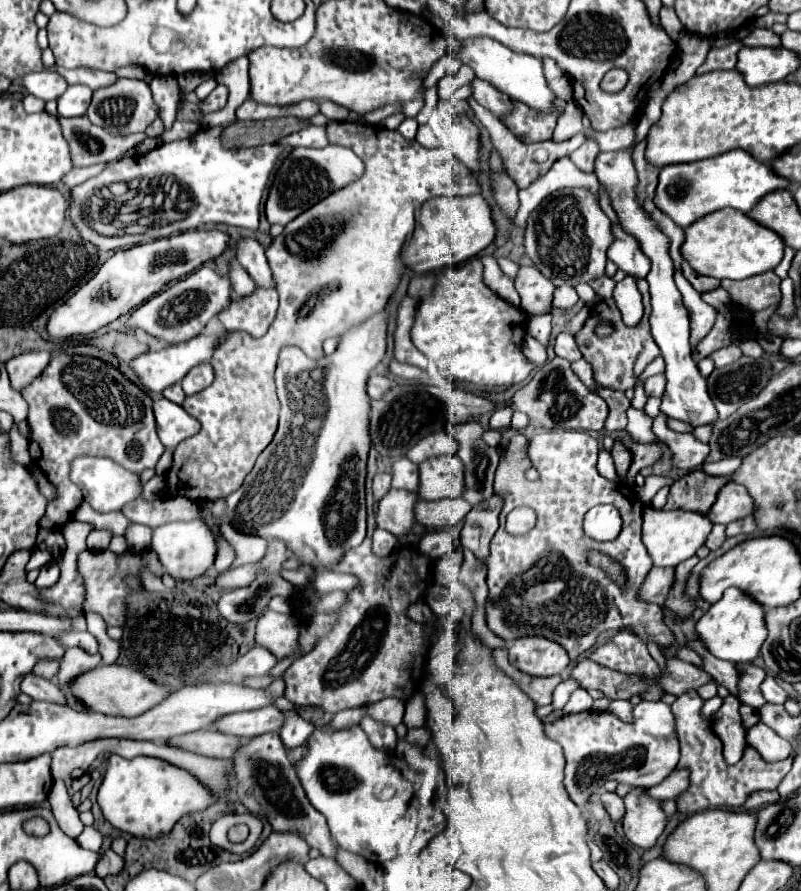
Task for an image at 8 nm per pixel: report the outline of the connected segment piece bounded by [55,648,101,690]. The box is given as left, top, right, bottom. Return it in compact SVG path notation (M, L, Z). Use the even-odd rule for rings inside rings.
M65 648L65 654L59 660L59 672L55 676L55 682L61 690L67 690L75 678L79 678L83 672L97 668L99 664L99 654L87 654L81 648Z

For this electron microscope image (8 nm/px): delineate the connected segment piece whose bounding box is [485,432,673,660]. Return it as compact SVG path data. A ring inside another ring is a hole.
M545 432L541 434L541 442L533 444L533 458L531 464L539 472L539 480L531 482L527 478L517 478L517 468L513 468L513 440L505 448L505 456L497 468L495 476L495 492L503 500L503 510L499 514L499 528L491 540L491 554L487 558L487 586L489 598L485 604L485 618L487 626L493 634L503 638L505 642L513 642L525 636L541 636L561 644L571 660L577 660L585 650L589 650L597 636L615 626L621 630L625 626L635 626L635 632L647 640L647 636L655 638L659 646L669 646L673 642L671 630L663 624L663 612L657 604L649 604L641 600L639 590L653 568L653 560L641 540L641 524L643 524L643 502L637 498L631 488L623 482L609 482L605 480L597 468L599 442L585 432ZM599 504L611 504L619 510L623 528L613 542L599 542L585 536L581 524L583 516L589 508ZM513 506L531 506L537 512L537 524L527 536L511 536L505 532L505 516ZM585 550L605 550L609 556L619 556L619 560L631 570L631 586L627 590L619 590L615 582L611 582L601 570L589 566L585 562Z

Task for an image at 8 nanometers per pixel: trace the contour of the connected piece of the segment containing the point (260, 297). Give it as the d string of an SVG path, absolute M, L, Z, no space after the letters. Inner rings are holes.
M257 288L251 296L243 298L243 302L231 302L231 306L219 314L219 320L229 332L247 332L249 336L259 338L269 330L277 304L275 290Z

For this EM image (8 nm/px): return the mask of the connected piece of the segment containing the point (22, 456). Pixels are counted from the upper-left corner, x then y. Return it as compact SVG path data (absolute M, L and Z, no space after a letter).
M13 425L9 432L11 442L11 456L15 462L19 462L24 466L27 466L32 462L28 447L29 441L24 438L18 431L16 425Z

